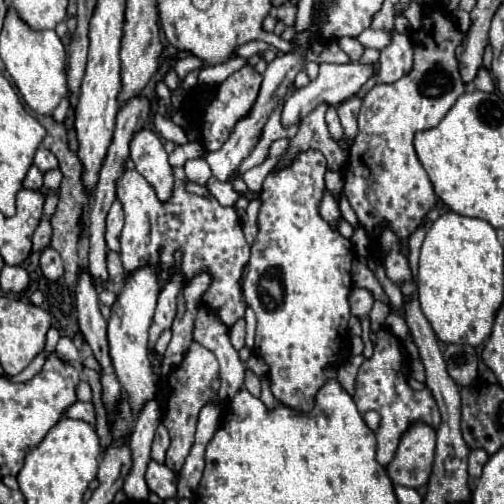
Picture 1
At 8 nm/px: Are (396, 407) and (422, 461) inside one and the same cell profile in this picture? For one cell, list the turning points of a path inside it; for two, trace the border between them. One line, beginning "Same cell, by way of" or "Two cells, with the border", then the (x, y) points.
Two cells, with the border (386, 467), (394, 459), (400, 438), (408, 430), (410, 424), (420, 421), (436, 429)

